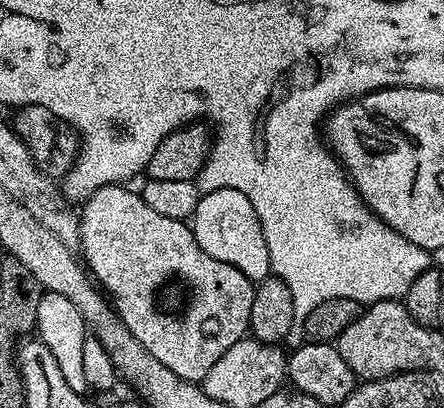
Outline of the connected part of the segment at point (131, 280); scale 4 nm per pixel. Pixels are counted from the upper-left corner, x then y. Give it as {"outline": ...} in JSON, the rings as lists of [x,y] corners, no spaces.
{"outline":[[[108,184],[95,190],[80,205],[79,215],[79,252],[92,279],[98,285],[105,284],[104,291],[118,318],[125,323],[127,330],[131,330],[143,350],[167,366],[171,374],[200,382],[205,379],[207,370],[211,370],[211,366],[215,366],[235,342],[246,339],[254,281],[235,270],[235,266],[211,258],[211,254],[195,242],[193,229],[186,221],[166,218],[164,214],[151,210],[151,206],[143,202],[140,191],[133,189],[132,192],[125,184]]]}

